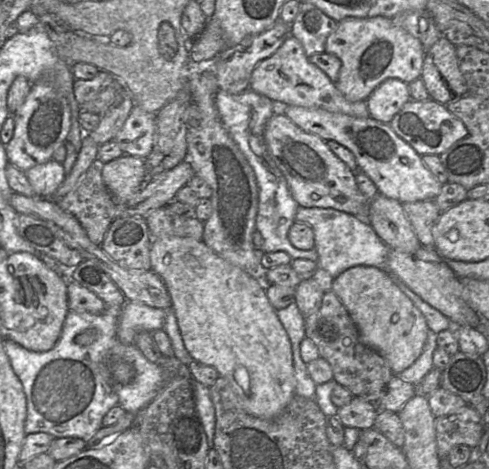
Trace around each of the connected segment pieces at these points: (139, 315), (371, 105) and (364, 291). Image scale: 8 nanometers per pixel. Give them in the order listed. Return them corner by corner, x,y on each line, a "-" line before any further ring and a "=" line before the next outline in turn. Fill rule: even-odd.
126,301
126,304
121,309
106,307
99,314
79,313
69,309
63,323
61,335
54,347
48,351
35,352
12,340
4,340
5,352
15,374
23,385
27,400
25,434
45,432
55,438
78,437
87,442
102,427
102,419
106,413
112,407
119,405
114,380
108,364
108,356
117,339
124,345
132,345
139,332
154,332
163,329
166,315
164,309
150,307
137,301
-
91,329
96,330
96,339
89,345
77,344
76,337
=
389,78
374,89
366,99
366,105
370,117
389,124
409,100
409,85
397,78
=
354,266
334,278
332,290
357,326
361,342
378,352
394,375
417,360
425,346
429,327
425,316
394,283
389,271
371,266

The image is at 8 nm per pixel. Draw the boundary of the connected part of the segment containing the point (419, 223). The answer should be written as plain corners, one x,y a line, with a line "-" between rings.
434,200
402,203
419,242
422,246
434,248
433,228
442,213

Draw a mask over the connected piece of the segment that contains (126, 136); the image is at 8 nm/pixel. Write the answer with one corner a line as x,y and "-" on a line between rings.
134,105
130,115
114,138
124,154
146,159
155,139
155,115

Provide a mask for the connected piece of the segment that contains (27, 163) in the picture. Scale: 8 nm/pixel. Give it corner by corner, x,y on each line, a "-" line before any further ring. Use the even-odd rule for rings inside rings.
35,82
31,85
24,103
16,110
13,117
15,131
10,142
5,145
6,156
10,164
24,172
38,164
44,164
51,160
54,151
66,142
71,128
71,110
67,99
46,82

